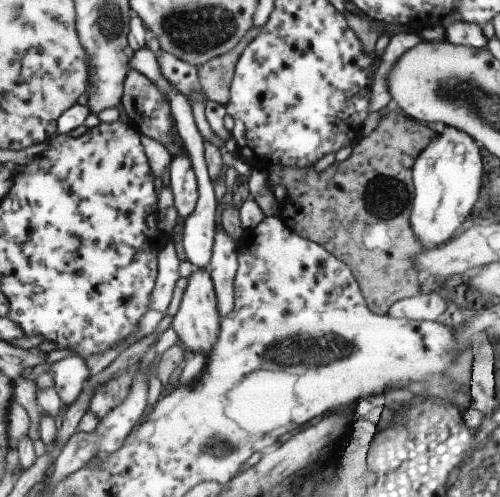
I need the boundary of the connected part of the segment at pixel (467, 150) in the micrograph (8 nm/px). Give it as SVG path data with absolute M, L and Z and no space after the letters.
M446 126L414 158L410 168L414 186L409 224L423 250L447 242L455 236L479 198L483 166L477 143L462 130Z

